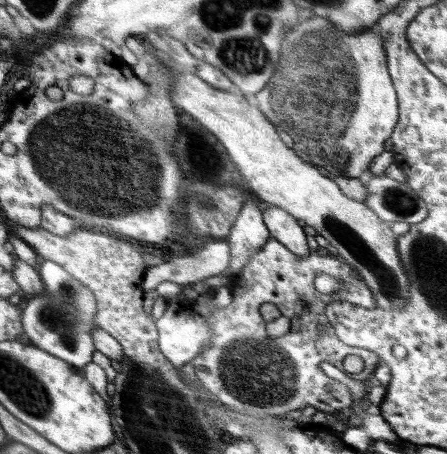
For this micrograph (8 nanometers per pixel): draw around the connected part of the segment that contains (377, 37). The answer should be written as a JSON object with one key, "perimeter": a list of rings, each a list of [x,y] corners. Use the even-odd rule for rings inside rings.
{"perimeter":[[[326,18],[304,20],[284,35],[280,45],[280,64],[276,64],[276,76],[272,76],[264,90],[256,94],[256,100],[268,120],[274,126],[280,126],[292,138],[294,152],[300,152],[304,158],[308,158],[307,162],[314,164],[324,174],[330,172],[332,176],[338,177],[365,179],[372,161],[385,152],[386,140],[392,135],[399,118],[397,94],[388,72],[383,40],[377,27],[346,34],[336,30],[334,24],[330,24]],[[326,90],[330,106],[338,104],[342,108],[326,108]]]}

